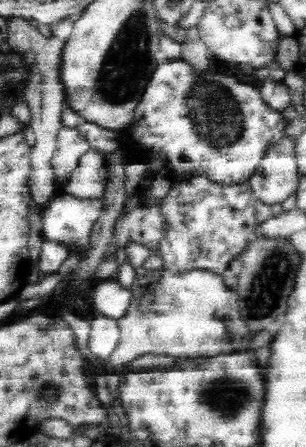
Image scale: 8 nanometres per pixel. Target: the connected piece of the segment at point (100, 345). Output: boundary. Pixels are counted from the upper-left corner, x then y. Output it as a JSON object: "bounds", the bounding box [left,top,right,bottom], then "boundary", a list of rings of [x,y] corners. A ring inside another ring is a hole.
{"bounds":[88,315,120,361],"boundary":[[[98,315],[90,321],[90,324],[88,347],[98,358],[107,361],[120,340],[118,321]]]}

